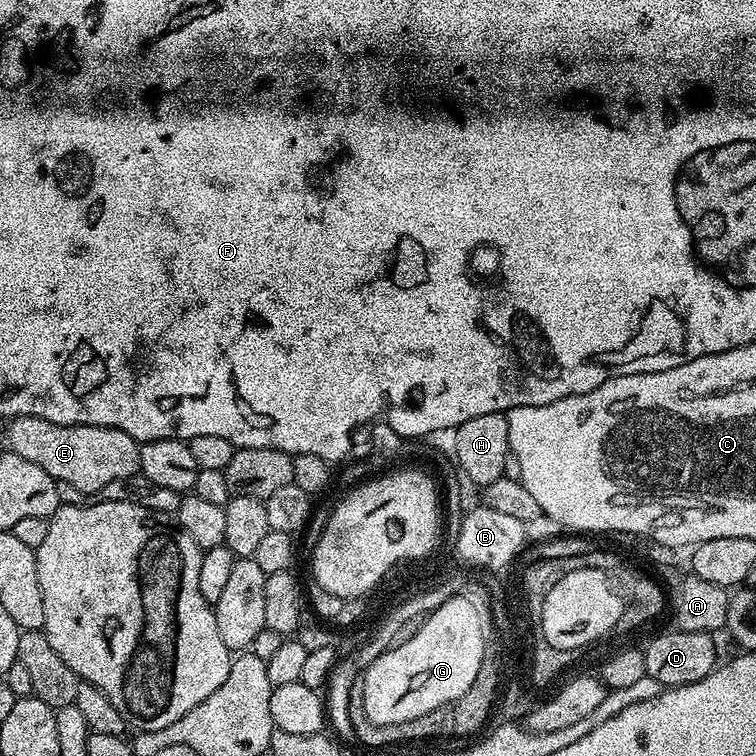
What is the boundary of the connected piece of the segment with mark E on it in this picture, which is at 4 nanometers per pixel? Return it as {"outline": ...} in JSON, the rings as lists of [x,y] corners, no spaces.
{"outline":[[[14,416],[7,424],[8,429],[4,432],[8,439],[7,451],[18,454],[18,458],[26,458],[26,462],[34,462],[34,466],[46,470],[46,474],[50,474],[50,478],[54,478],[56,482],[67,482],[77,490],[98,494],[102,486],[110,486],[110,482],[115,480],[131,481],[140,471],[140,444],[133,436],[117,428],[89,424],[55,424],[46,422],[46,418],[33,416]]]}

